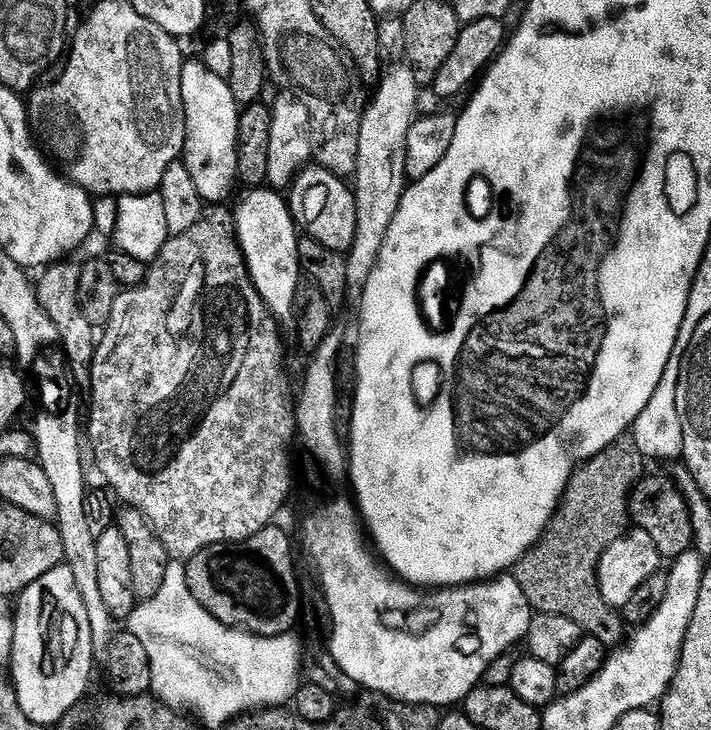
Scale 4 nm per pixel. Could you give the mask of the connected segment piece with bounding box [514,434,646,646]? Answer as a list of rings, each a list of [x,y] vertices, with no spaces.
[[[632,434],[618,437],[614,442],[610,442],[610,446],[606,446],[606,450],[584,461],[568,479],[568,487],[564,490],[560,505],[557,506],[546,530],[540,535],[539,542],[514,566],[516,580],[537,613],[570,618],[587,635],[598,638],[609,646],[625,643],[626,621],[617,609],[608,605],[606,598],[602,598],[600,559],[614,541],[629,531],[628,502],[636,489],[636,483],[646,474],[644,464],[646,457],[638,448],[638,442]]]

